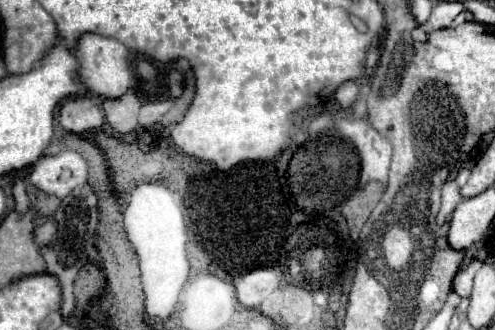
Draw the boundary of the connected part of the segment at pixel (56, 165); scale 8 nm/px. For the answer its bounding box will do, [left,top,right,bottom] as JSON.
[27,149,87,197]

